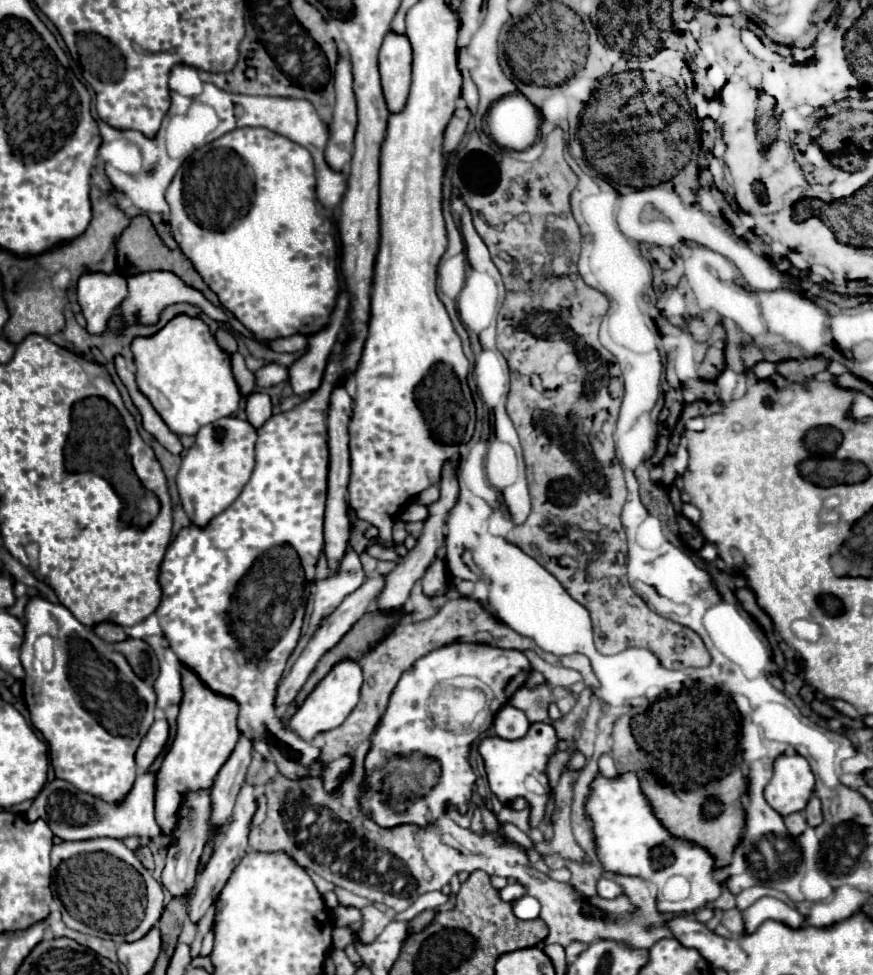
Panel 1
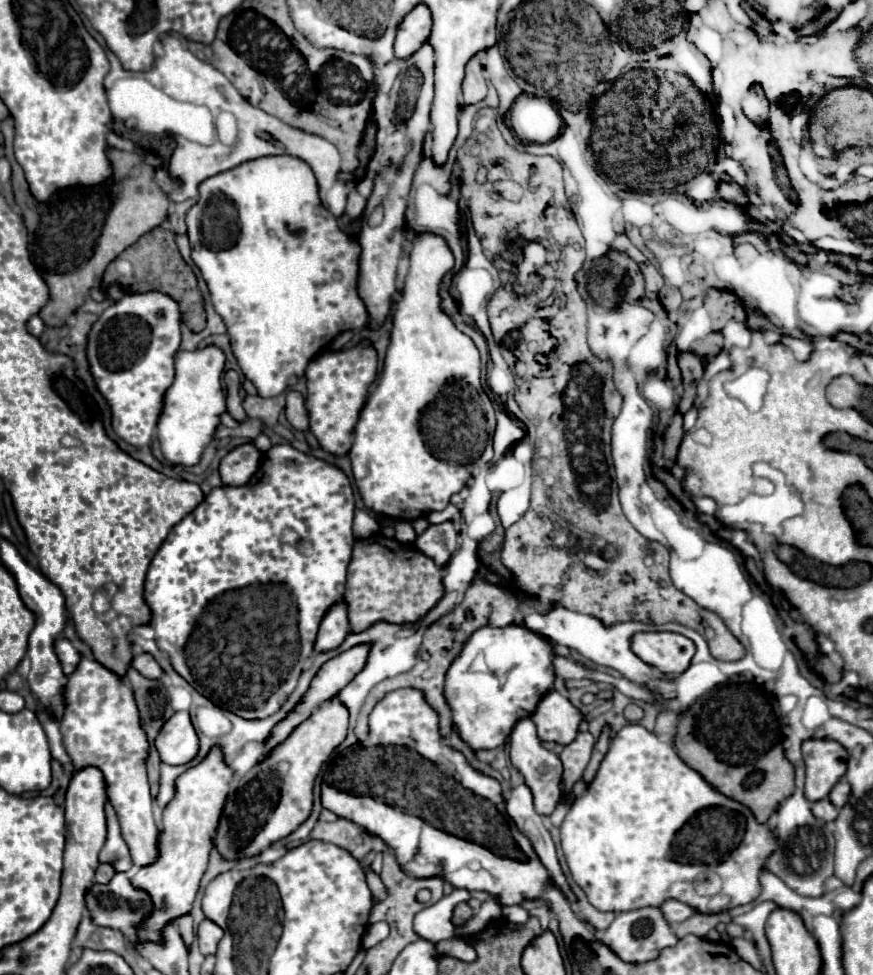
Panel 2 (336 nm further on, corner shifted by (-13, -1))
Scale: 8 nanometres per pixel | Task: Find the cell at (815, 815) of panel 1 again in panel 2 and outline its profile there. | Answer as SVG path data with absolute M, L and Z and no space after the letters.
M841 779L841 781L831 789L831 793L829 793L829 801L831 801L837 809L841 809L841 807L847 805L847 801L849 801L849 793L851 793L849 783Z

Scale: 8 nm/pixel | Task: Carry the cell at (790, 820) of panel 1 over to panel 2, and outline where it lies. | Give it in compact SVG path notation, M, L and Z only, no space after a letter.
M821 799L821 801L815 801L811 805L811 811L817 819L821 821L833 821L837 817L837 807L833 807L833 803L829 803L829 799Z

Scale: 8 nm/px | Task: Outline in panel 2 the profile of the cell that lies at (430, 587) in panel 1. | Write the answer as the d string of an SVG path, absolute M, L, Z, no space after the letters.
M445 521L439 525L429 525L427 531L415 539L415 547L423 555L431 557L435 561L435 565L443 567L449 561L449 557L453 555L453 551L457 549L457 531L451 521Z

